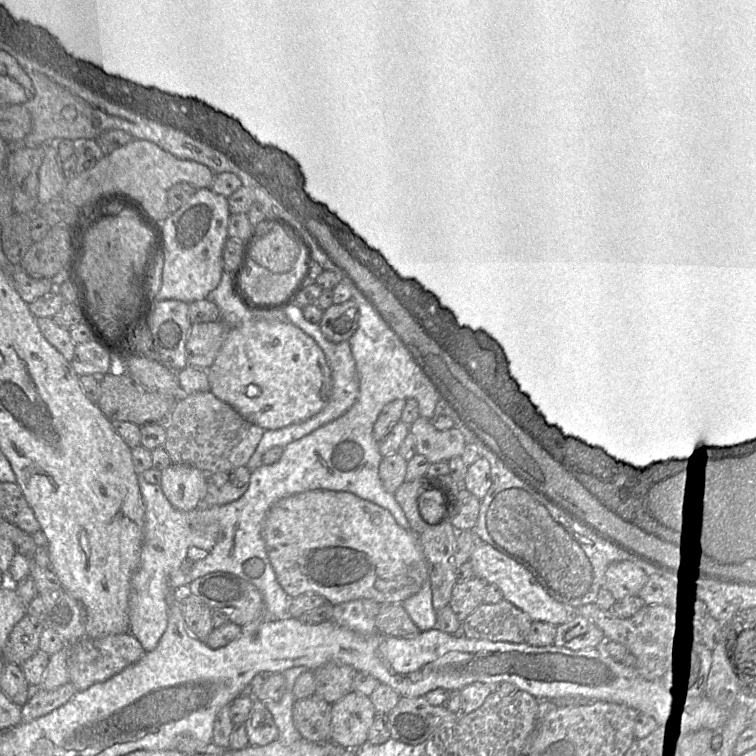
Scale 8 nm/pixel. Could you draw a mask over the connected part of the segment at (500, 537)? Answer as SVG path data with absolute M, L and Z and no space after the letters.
M485 445L476 446L482 457L490 464L492 485L480 501L478 520L473 530L475 536L479 541L491 545L501 553L526 566L554 600L570 610L575 610L577 607L585 604L595 603L599 590L604 587L604 577L607 568L617 562L633 562L647 576L661 574L661 572L656 572L651 567L633 559L624 551L616 548L586 524L553 507L514 476L496 456L494 457L487 452Z

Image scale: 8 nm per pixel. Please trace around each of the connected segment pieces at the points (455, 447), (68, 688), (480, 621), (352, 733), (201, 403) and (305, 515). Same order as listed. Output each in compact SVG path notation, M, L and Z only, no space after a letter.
M420 416L410 425L410 432L416 437L417 454L426 457L431 464L461 456L466 446L457 428L438 430L429 418Z
M70 682L50 691L34 688L29 700L22 706L22 722L31 722L51 713L67 703L77 692Z
M503 599L476 608L462 623L462 633L468 638L522 643L531 624L525 612Z
M349 692L332 704L330 741L346 749L361 747L376 715L368 696Z
M210 391L195 392L177 400L165 420L165 428L163 447L171 463L194 466L207 478L217 472L247 466L265 431L243 418Z
M317 489L280 499L265 517L262 537L276 579L290 598L319 594L332 605L357 599L401 604L429 580L418 535L401 527L387 509L351 492Z

